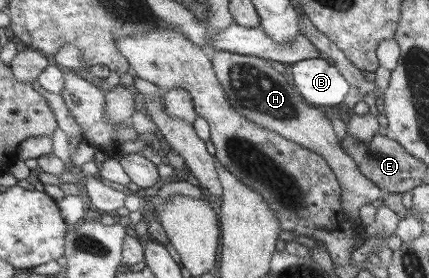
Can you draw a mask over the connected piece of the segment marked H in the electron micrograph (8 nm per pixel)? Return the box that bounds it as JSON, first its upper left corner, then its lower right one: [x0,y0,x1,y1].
[210,50,382,224]

